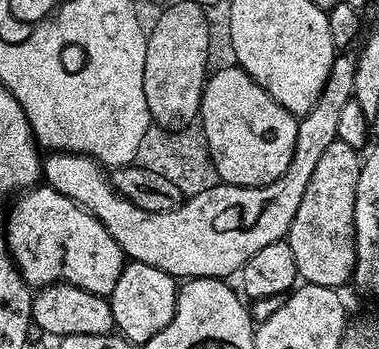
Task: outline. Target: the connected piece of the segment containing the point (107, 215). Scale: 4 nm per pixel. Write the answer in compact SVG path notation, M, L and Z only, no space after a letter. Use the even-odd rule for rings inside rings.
M351 53L336 54L329 77L321 89L321 97L317 97L313 109L309 109L309 113L299 119L297 141L291 164L281 177L277 177L277 181L266 183L263 187L238 187L232 183L221 182L213 189L190 196L176 211L153 213L135 207L133 201L119 194L111 183L103 164L96 159L91 159L88 155L74 155L72 151L57 151L48 154L43 159L42 178L46 186L61 192L65 197L82 205L90 215L97 217L101 225L109 229L109 237L113 237L113 241L121 245L123 254L128 260L159 267L165 273L174 275L183 281L188 279L226 280L242 271L245 261L261 253L265 245L278 243L286 236L289 225L297 213L297 205L301 205L301 197L305 197L305 185L309 185L309 177L313 177L313 168L324 155L325 149L329 149L329 145L333 145L333 141L337 139L339 115L345 109L345 105L349 105L349 101L353 99L353 73L357 73L356 56L347 54Z

